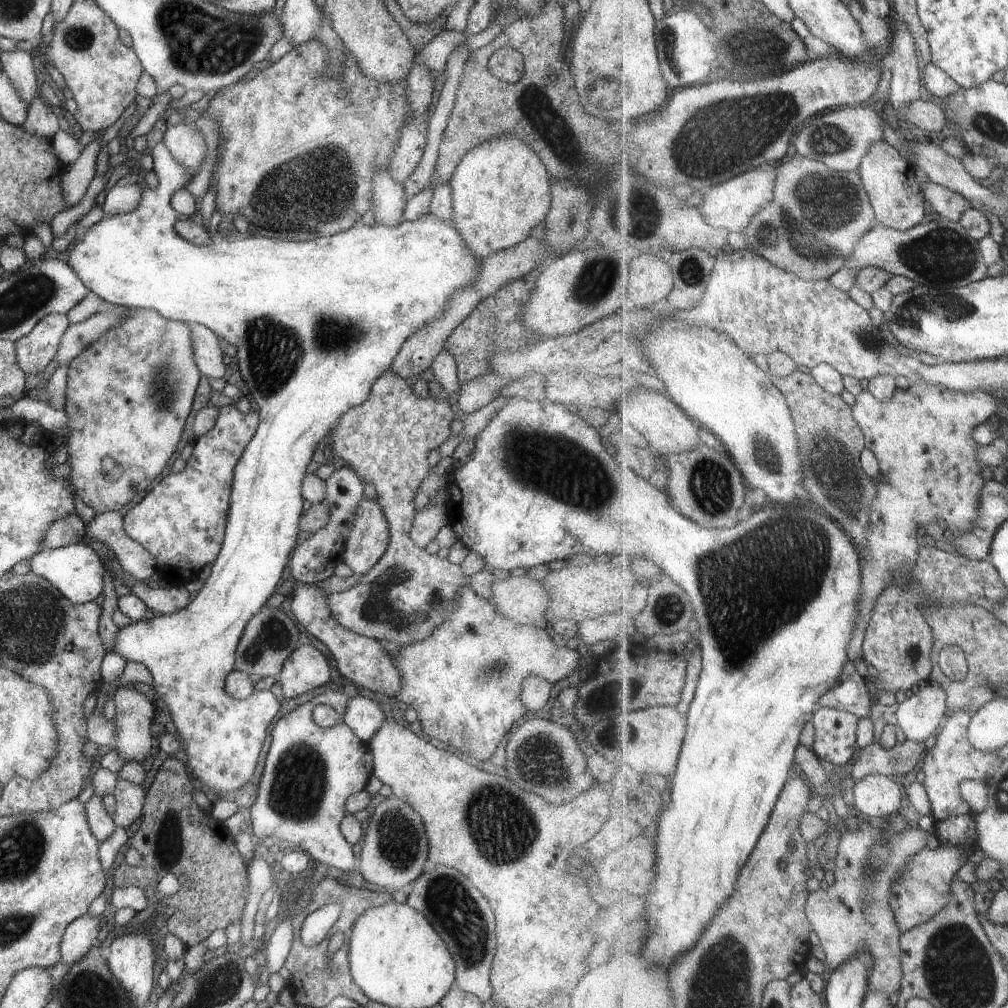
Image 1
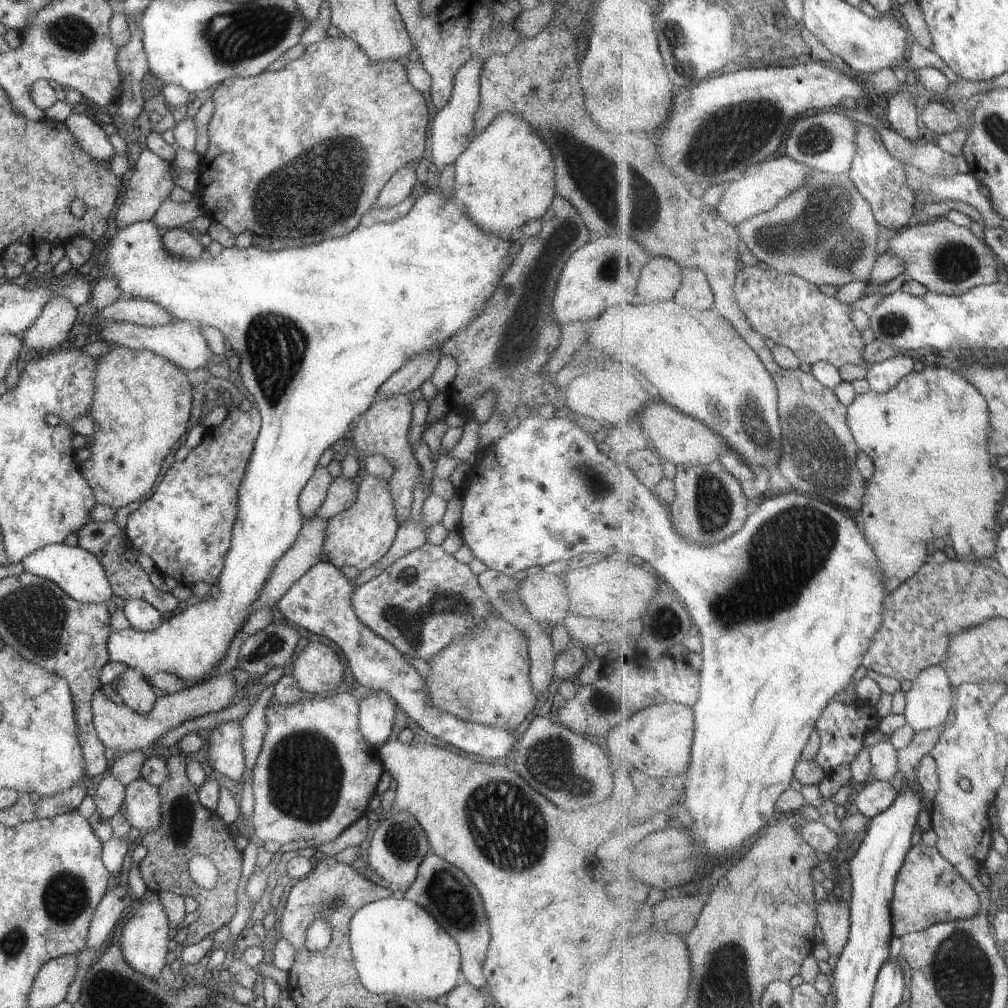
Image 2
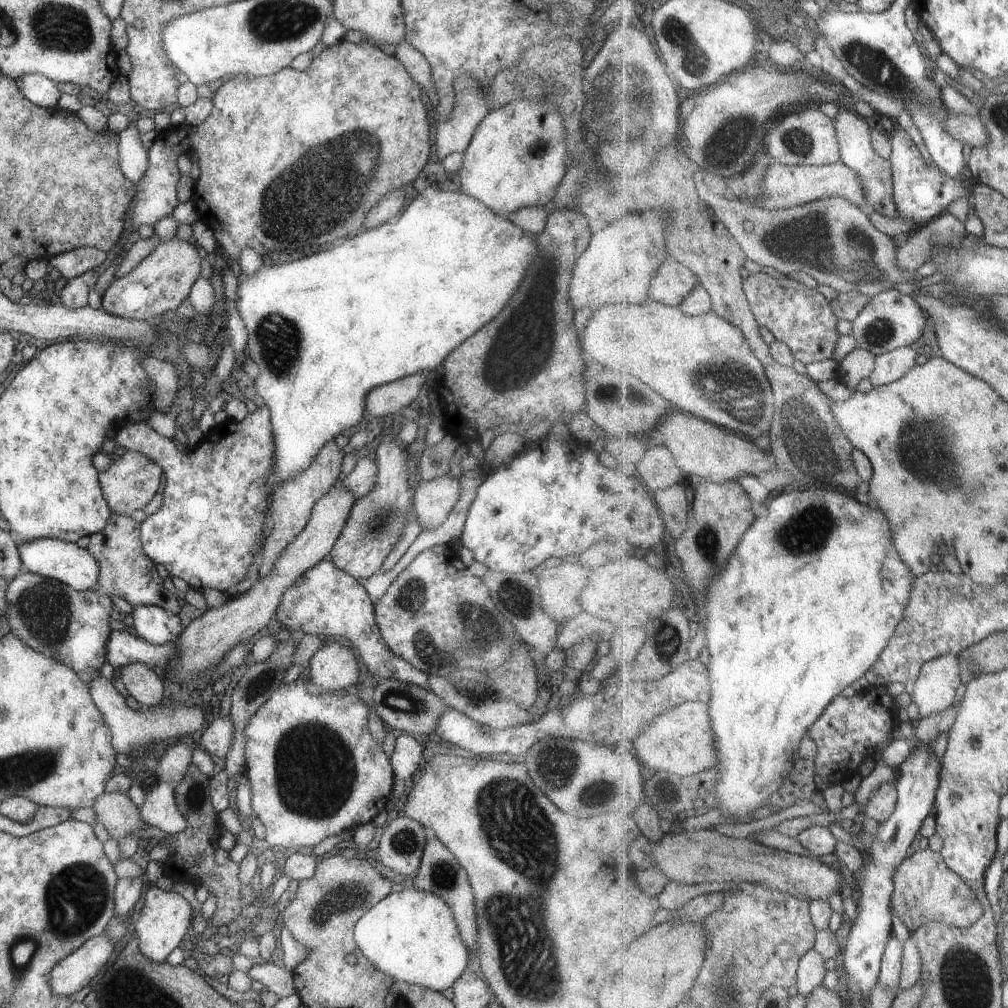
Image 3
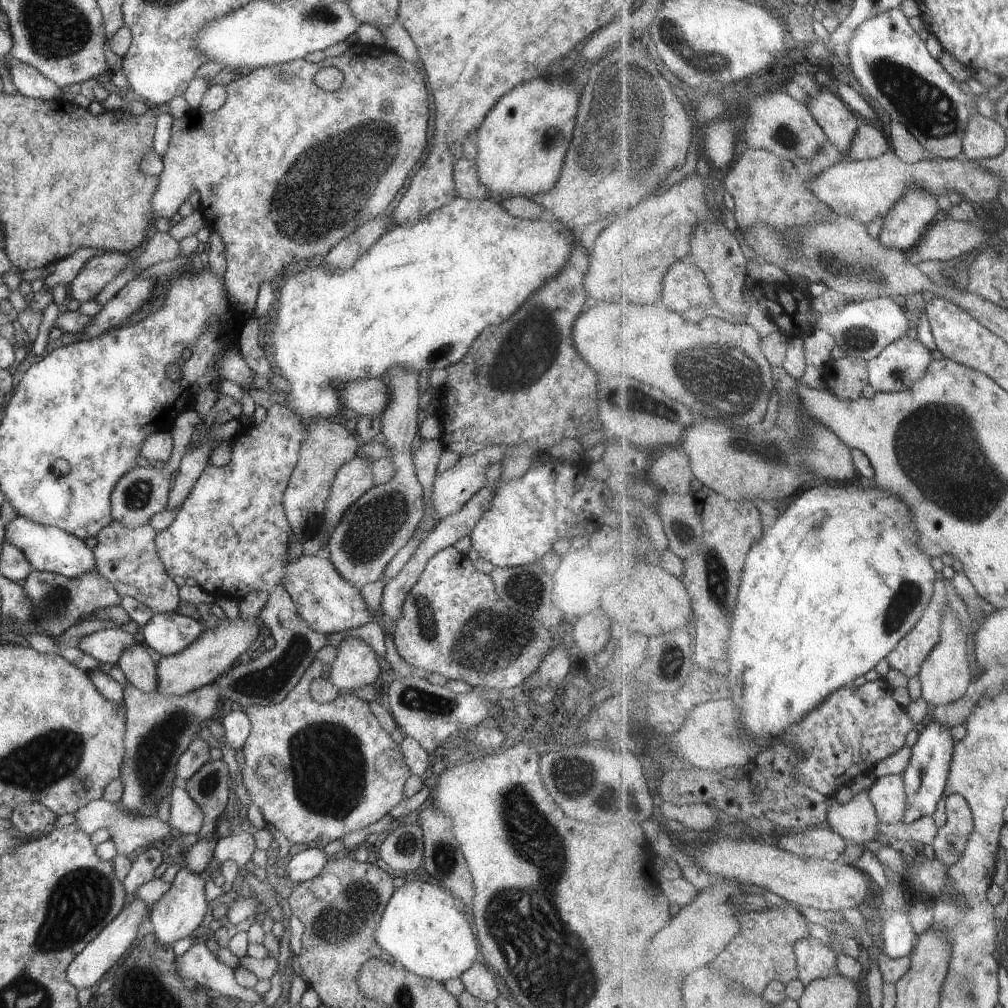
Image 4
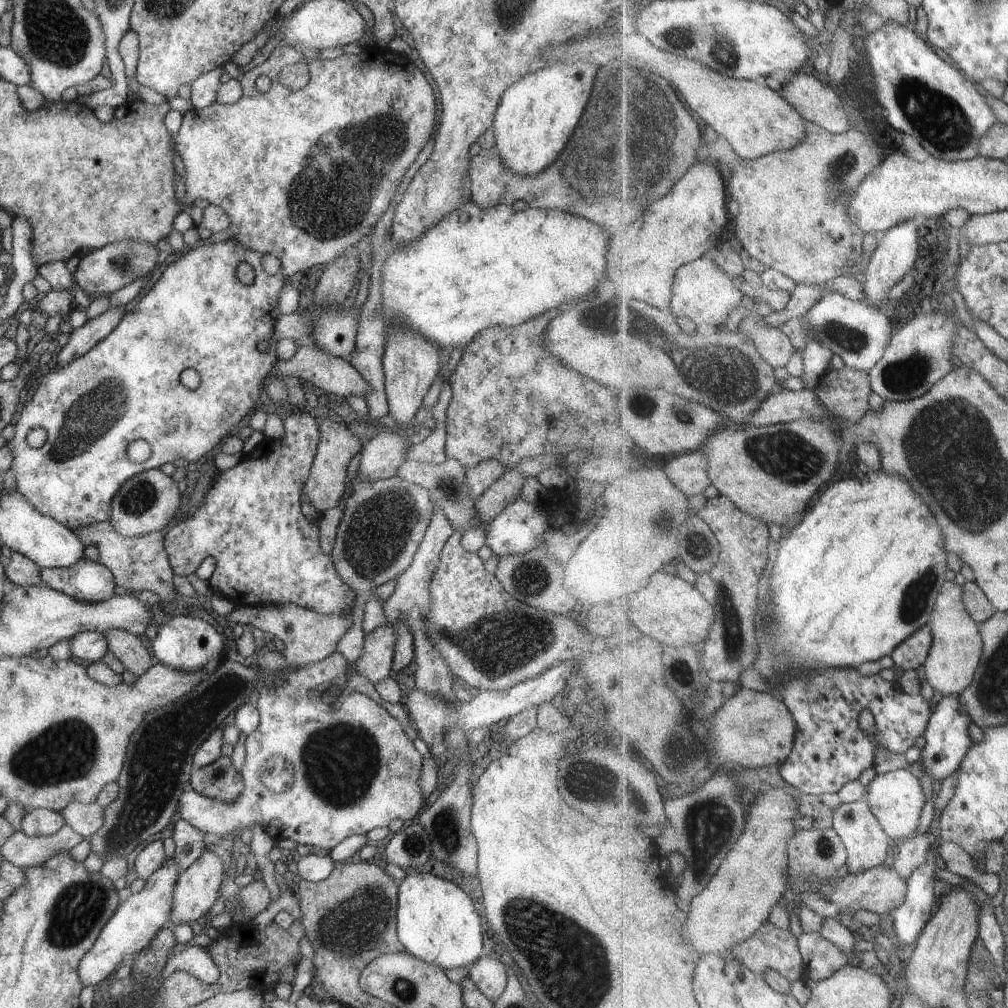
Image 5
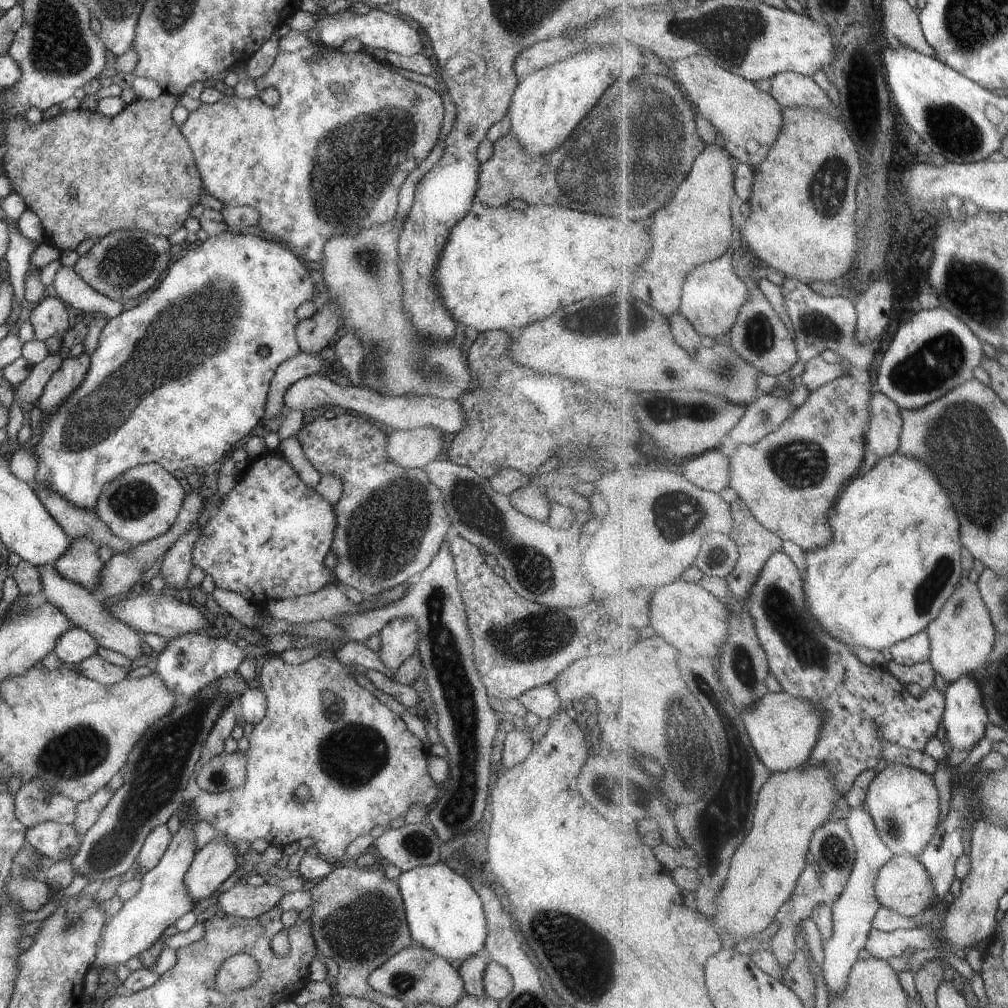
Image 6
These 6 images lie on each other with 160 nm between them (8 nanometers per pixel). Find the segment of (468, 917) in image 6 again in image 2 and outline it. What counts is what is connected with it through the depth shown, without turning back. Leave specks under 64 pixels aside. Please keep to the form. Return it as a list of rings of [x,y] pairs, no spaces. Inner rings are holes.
[[[391,895],[388,897],[377,899],[376,901],[367,903],[362,906],[349,921],[348,926],[348,941],[350,944],[350,951],[352,954],[353,964],[359,979],[359,982],[368,990],[370,994],[378,995],[389,993],[393,997],[403,997],[410,999],[427,999],[434,1001],[436,998],[443,994],[447,994],[461,979],[460,974],[460,952],[459,947],[453,937],[437,924],[437,921],[430,916],[430,914],[416,902],[403,898],[393,898]]]

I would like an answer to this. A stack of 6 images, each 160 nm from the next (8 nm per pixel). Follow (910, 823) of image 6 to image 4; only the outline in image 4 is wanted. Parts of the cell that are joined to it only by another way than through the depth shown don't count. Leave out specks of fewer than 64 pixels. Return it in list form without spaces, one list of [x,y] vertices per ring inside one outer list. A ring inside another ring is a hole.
[[[901,775],[879,777],[869,795],[880,823],[903,825],[907,812],[907,791]]]

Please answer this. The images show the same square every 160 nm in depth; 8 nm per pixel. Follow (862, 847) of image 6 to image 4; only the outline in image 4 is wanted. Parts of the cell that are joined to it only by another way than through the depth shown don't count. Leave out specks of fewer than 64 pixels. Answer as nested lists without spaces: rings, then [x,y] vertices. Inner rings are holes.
[[[861,791],[846,804],[838,803],[833,797],[827,810],[826,822],[829,829],[837,832],[849,844],[872,850],[877,847],[873,840],[877,838],[877,834],[881,834],[881,823],[869,791]]]

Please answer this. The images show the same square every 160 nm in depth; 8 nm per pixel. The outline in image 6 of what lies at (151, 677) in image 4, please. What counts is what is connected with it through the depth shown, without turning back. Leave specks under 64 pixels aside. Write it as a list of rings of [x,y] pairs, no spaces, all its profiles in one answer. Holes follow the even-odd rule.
[[[45,563],[37,567],[46,601],[59,609],[69,619],[73,627],[78,626],[82,628],[97,641],[98,646],[113,650],[113,652],[119,652],[119,654],[122,654],[129,660],[140,655],[139,645],[142,641],[142,634],[138,634],[130,626],[117,620],[107,610],[103,610],[103,603],[95,600],[91,595],[91,591],[72,580],[63,578],[53,568],[53,565]]]

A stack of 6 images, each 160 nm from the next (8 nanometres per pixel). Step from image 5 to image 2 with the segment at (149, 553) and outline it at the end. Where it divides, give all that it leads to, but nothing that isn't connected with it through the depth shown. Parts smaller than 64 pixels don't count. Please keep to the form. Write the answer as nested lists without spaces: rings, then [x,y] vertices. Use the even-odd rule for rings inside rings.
[[[91,521],[84,524],[77,532],[78,546],[96,555],[99,564],[104,567],[104,573],[114,596],[127,599],[141,599],[148,602],[163,616],[177,607],[178,600],[166,589],[158,589],[149,582],[148,574],[140,567],[129,544],[126,534],[113,521]]]

